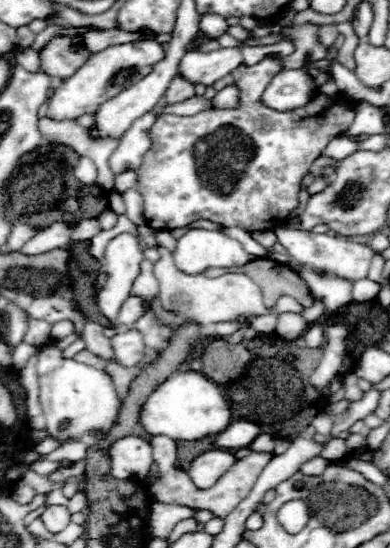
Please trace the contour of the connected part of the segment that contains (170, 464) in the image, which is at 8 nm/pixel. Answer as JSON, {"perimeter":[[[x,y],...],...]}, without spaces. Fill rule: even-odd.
{"perimeter":[[[158,435],[152,437],[152,453],[154,453],[154,461],[158,463],[158,479],[152,485],[152,495],[154,499],[158,499],[160,503],[176,503],[176,505],[186,505],[190,509],[206,509],[210,511],[214,517],[226,517],[252,489],[252,485],[256,483],[258,475],[262,473],[262,469],[266,467],[266,463],[274,457],[272,453],[250,453],[248,457],[238,459],[210,489],[198,489],[190,475],[176,467],[176,443],[170,437]]]}

